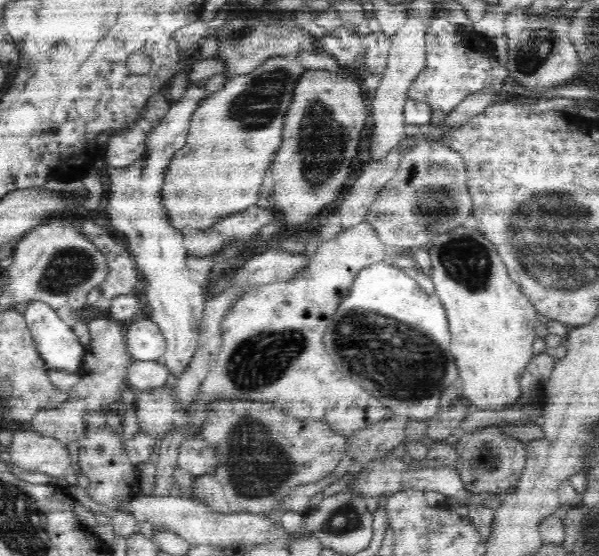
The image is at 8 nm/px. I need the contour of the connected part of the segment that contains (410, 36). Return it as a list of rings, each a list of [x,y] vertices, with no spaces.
[[[408,17],[391,39],[391,47],[387,58],[387,68],[379,88],[375,89],[374,98],[369,101],[373,127],[370,142],[371,161],[380,161],[395,148],[405,137],[404,110],[408,100],[408,90],[415,78],[426,68],[426,30],[432,18]]]

